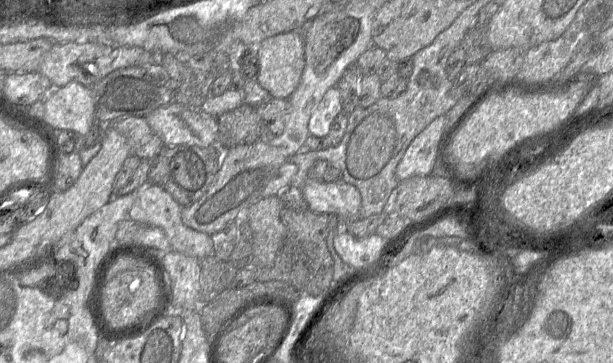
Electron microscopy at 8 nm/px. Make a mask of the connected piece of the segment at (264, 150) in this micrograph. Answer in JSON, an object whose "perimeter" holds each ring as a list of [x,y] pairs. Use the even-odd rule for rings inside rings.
{"perimeter":[[[265,139],[223,150],[221,166],[207,192],[192,205],[182,207],[181,211],[186,226],[209,235],[234,221],[240,210],[261,200],[263,191],[277,176],[280,167],[290,159],[285,148],[272,146]]]}

